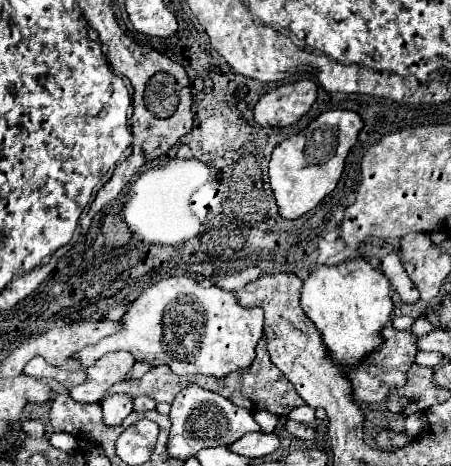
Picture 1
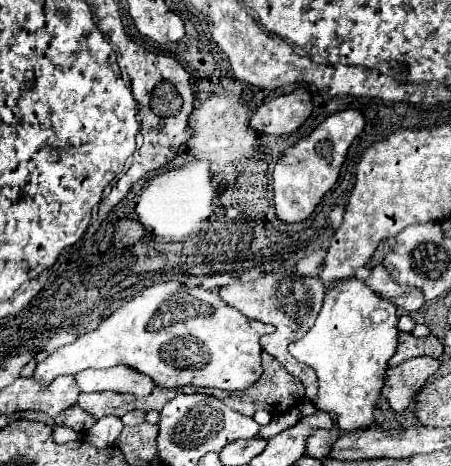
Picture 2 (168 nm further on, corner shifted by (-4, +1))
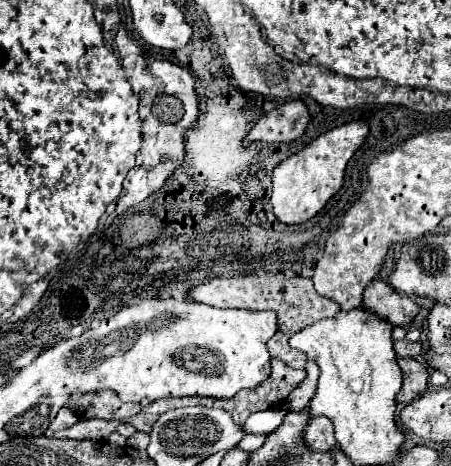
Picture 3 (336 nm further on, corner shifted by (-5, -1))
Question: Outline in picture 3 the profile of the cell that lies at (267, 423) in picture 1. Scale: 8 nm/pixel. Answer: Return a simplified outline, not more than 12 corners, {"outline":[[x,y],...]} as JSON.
{"outline":[[285,408],[255,412],[243,428],[247,434],[271,434],[281,426]]}

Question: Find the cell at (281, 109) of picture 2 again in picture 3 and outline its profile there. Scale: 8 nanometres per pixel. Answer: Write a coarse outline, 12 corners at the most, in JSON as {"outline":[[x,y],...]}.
{"outline":[[303,100],[263,114],[245,142],[291,142],[309,122]]}

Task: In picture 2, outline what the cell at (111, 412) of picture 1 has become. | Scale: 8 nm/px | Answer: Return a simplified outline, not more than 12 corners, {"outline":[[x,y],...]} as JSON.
{"outline":[[104,416],[84,434],[106,448],[122,432],[118,416]]}

